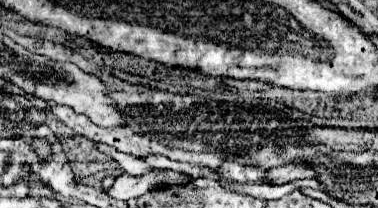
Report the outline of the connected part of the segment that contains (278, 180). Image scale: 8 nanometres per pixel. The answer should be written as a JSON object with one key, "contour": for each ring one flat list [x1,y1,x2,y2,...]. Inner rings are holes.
{"contour":[[284,163,280,167,268,169,268,175,266,175,266,179,272,185,284,185,296,179,310,179,310,177,314,177,312,169,308,169,306,165,296,165,296,163]]}

